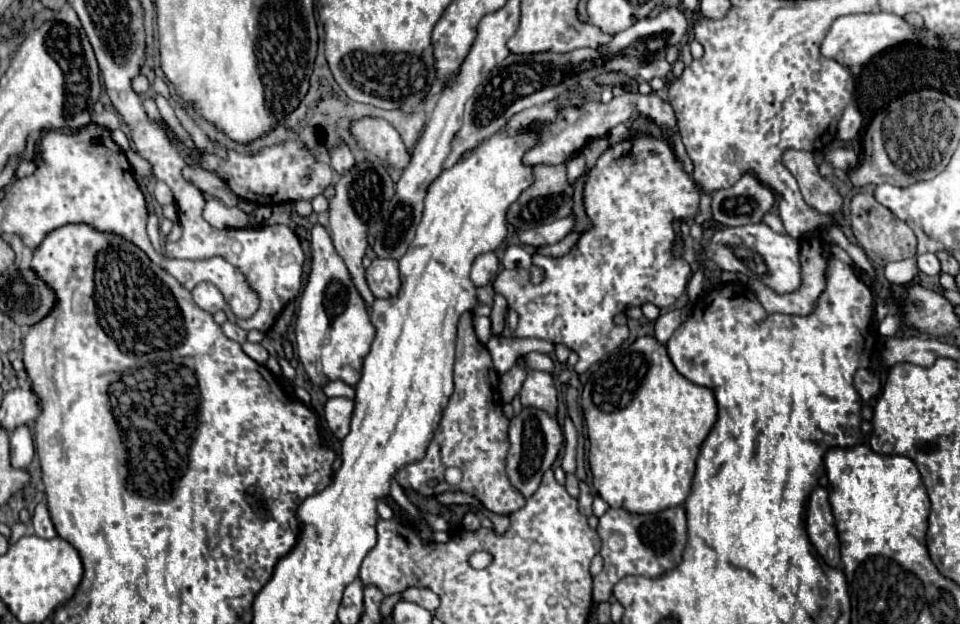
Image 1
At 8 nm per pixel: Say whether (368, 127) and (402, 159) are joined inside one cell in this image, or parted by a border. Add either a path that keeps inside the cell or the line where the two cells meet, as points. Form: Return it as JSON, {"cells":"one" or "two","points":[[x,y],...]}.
{"cells":"one","points":[[391,139]]}

